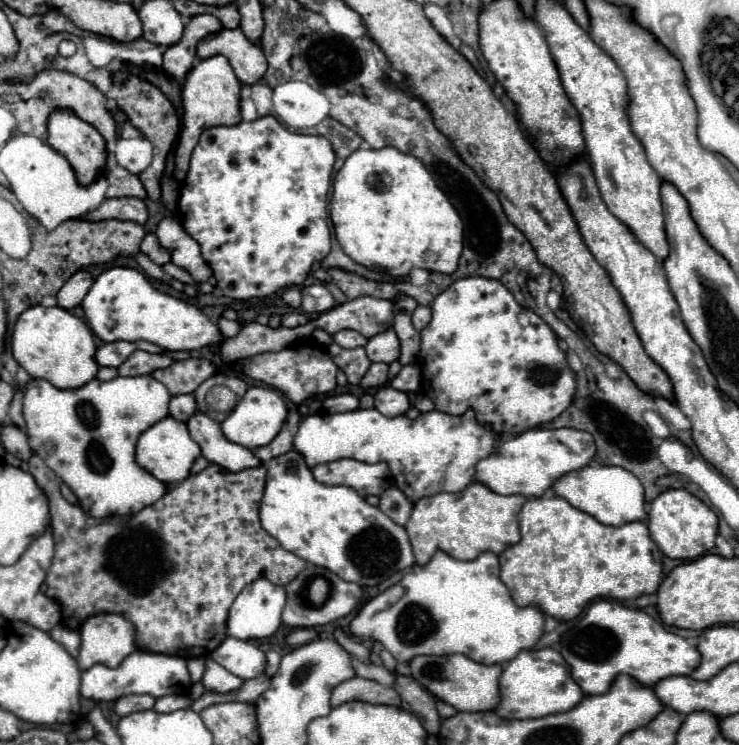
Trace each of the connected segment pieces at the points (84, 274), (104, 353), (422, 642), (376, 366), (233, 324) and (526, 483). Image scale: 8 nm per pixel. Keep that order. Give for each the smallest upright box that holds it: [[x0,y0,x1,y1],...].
[[56,271,92,309],[96,341,166,367],[350,551,544,663],[360,363,388,389],[218,317,240,337],[476,429,596,497]]

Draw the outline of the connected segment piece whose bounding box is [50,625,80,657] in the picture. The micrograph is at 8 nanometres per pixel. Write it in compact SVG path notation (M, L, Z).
M56 625L52 631L50 631L50 637L58 643L62 643L62 647L66 647L66 651L70 655L78 655L78 647L80 647L80 635L78 631L72 631L72 629L66 629L62 625Z

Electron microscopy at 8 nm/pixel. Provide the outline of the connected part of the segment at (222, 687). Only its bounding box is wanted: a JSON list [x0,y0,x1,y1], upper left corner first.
[202,657,242,693]

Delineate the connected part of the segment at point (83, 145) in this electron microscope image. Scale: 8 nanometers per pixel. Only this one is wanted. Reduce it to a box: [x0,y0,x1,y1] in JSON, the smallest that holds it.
[48,109,106,185]

